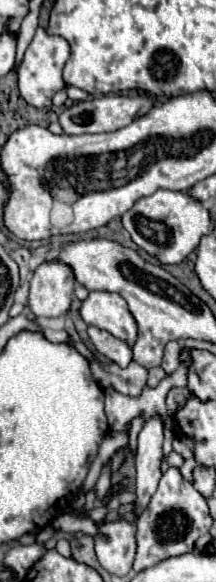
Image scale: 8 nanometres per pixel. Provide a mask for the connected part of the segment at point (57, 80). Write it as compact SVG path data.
M38 28L36 36L34 36L34 44L28 46L24 60L18 68L18 84L20 84L22 98L26 98L26 102L30 102L36 108L52 106L52 96L60 88L66 88L66 84L62 80L62 68L64 68L68 56L70 56L70 46L64 38L48 36L44 28Z

